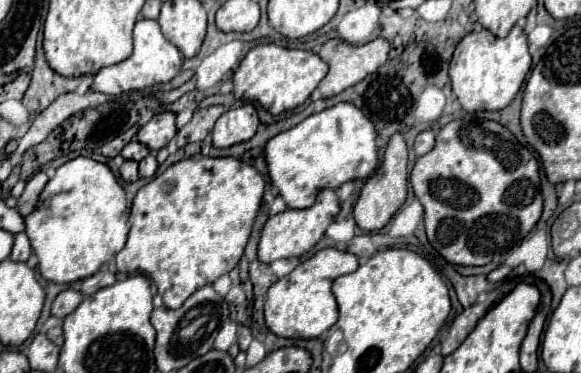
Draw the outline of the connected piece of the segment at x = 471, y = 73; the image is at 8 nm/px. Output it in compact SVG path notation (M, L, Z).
M513 26L505 38L497 38L489 30L467 34L455 48L449 78L461 108L471 114L479 110L507 108L529 72L531 54L527 50L527 34L519 26Z

